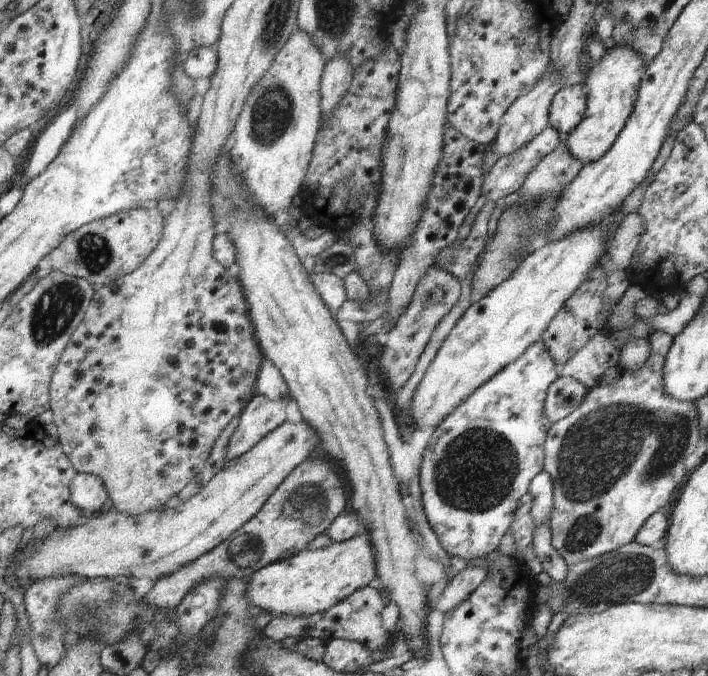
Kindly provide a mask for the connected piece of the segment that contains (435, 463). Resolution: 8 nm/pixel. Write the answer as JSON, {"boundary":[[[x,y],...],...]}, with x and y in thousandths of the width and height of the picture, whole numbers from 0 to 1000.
{"boundary":[[[767,501],[753,507],[746,519],[736,530],[727,533],[708,547],[702,556],[698,556],[688,568],[674,574],[662,592],[657,592],[637,615],[614,635],[609,651],[606,651],[605,663],[597,672],[597,686],[595,686],[593,720],[599,737],[600,757],[612,784],[617,788],[621,799],[621,812],[627,814],[634,822],[645,822],[654,828],[671,828],[671,825],[686,825],[694,817],[699,817],[708,808],[708,796],[716,790],[716,784],[723,780],[729,766],[730,751],[733,751],[734,737],[749,728],[749,716],[760,701],[770,697],[770,657],[774,651],[774,639],[781,630],[780,621],[775,618],[770,607],[771,590],[774,589],[775,572],[790,559],[790,543],[785,533],[781,533],[778,522],[773,518]]]}

